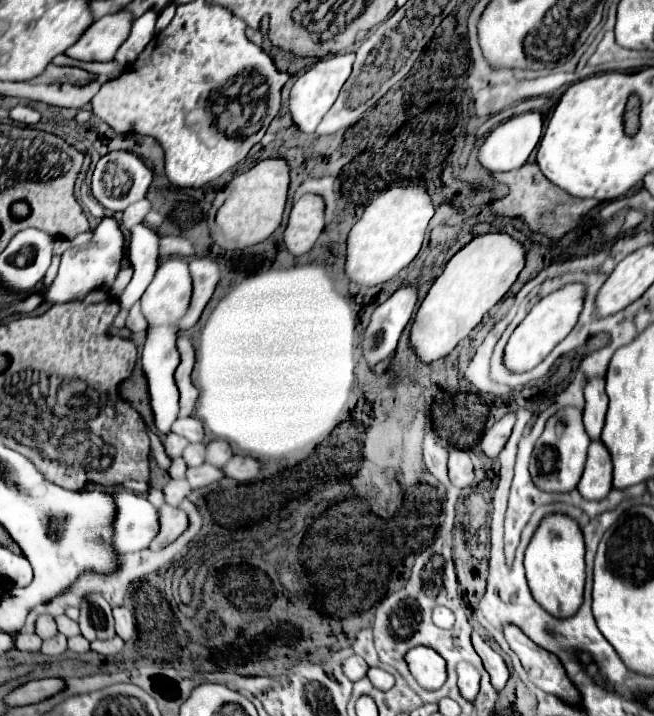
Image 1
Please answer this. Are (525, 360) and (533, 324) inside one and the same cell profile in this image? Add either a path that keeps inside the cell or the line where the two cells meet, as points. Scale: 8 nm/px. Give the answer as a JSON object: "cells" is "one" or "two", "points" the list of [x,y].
{"cells":"one","points":[[526,342]]}

